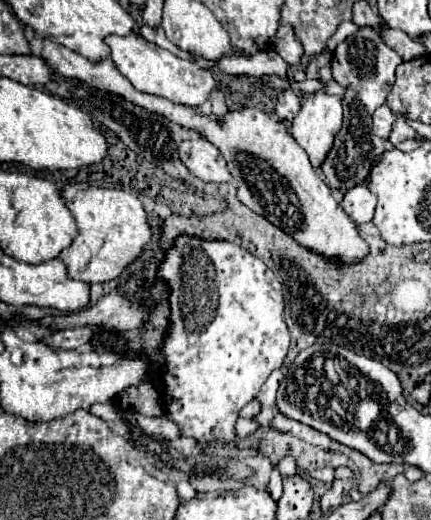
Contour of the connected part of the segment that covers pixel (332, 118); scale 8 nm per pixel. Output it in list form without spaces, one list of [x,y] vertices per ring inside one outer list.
[[[323,90],[309,94],[305,98],[299,114],[293,118],[293,122],[291,122],[291,136],[307,152],[313,168],[321,168],[323,160],[327,158],[329,150],[333,148],[333,140],[335,140],[337,132],[341,130],[341,120],[343,120],[341,98],[339,96],[331,96],[331,94],[323,92]]]

